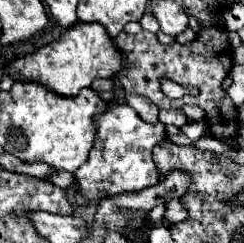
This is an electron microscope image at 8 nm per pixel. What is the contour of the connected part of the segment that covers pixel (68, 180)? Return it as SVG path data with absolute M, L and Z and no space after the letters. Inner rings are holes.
M57 171L49 177L49 181L55 183L57 187L61 187L61 189L71 189L75 185L75 177L69 171Z

